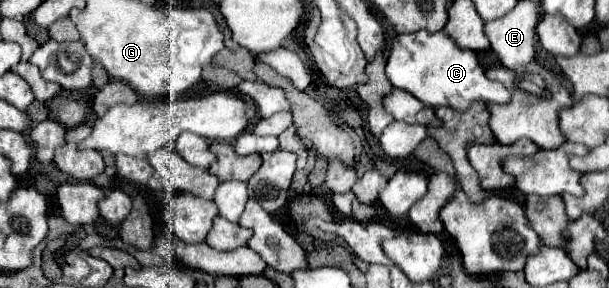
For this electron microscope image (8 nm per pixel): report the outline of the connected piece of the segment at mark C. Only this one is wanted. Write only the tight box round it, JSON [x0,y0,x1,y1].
[387,33,511,111]

